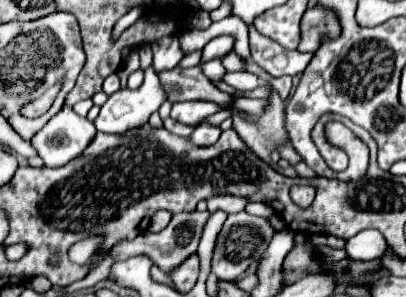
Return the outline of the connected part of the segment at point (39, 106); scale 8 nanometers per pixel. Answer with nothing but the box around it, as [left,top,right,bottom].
[20,81,60,117]

